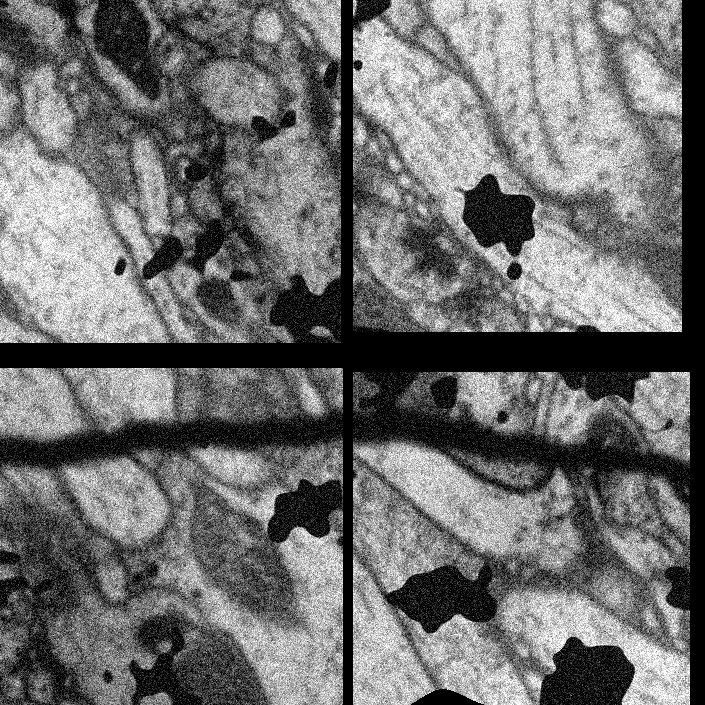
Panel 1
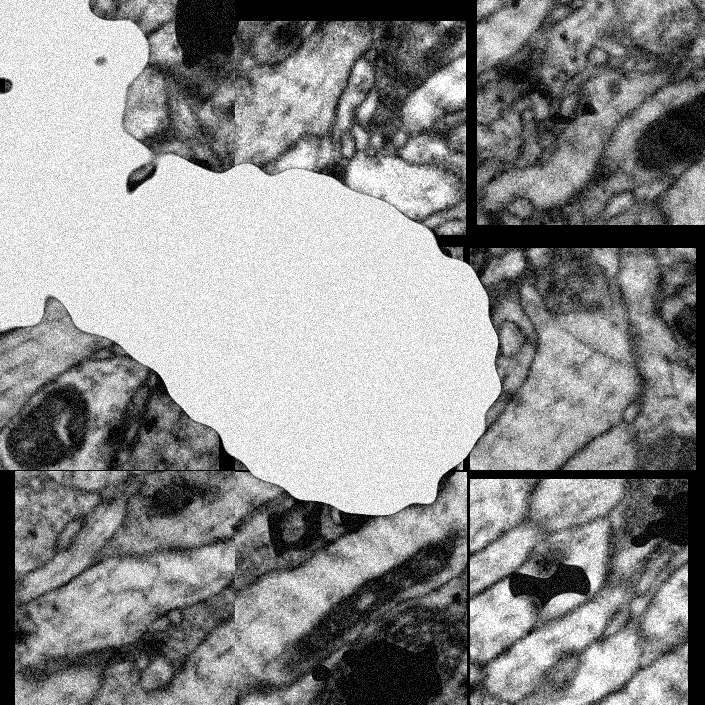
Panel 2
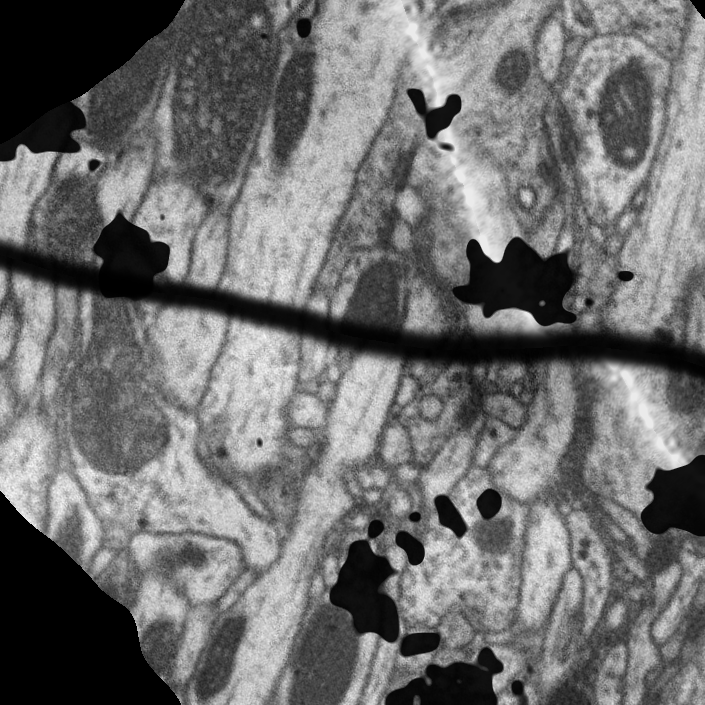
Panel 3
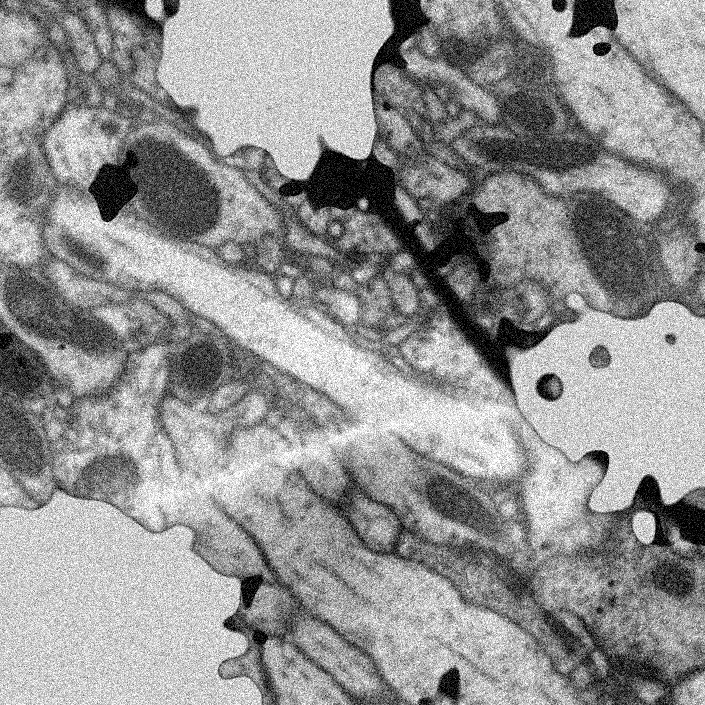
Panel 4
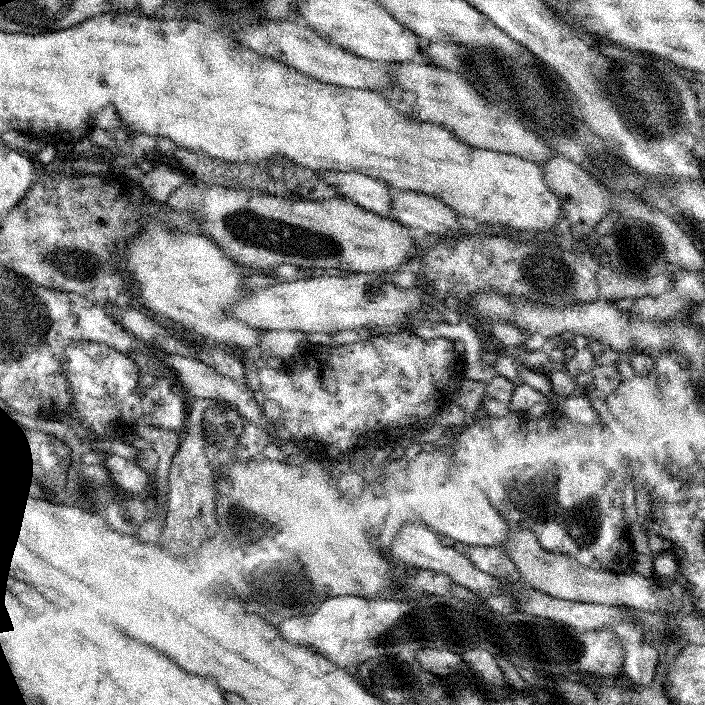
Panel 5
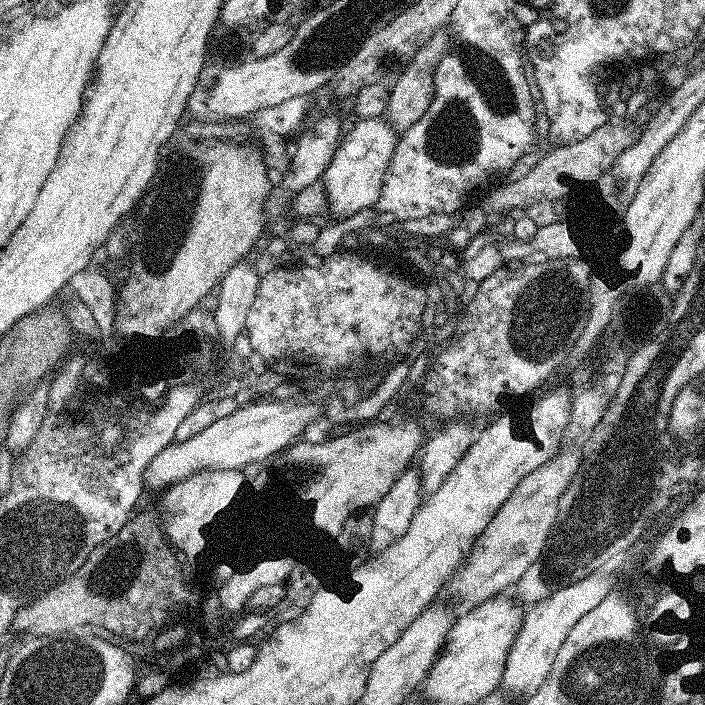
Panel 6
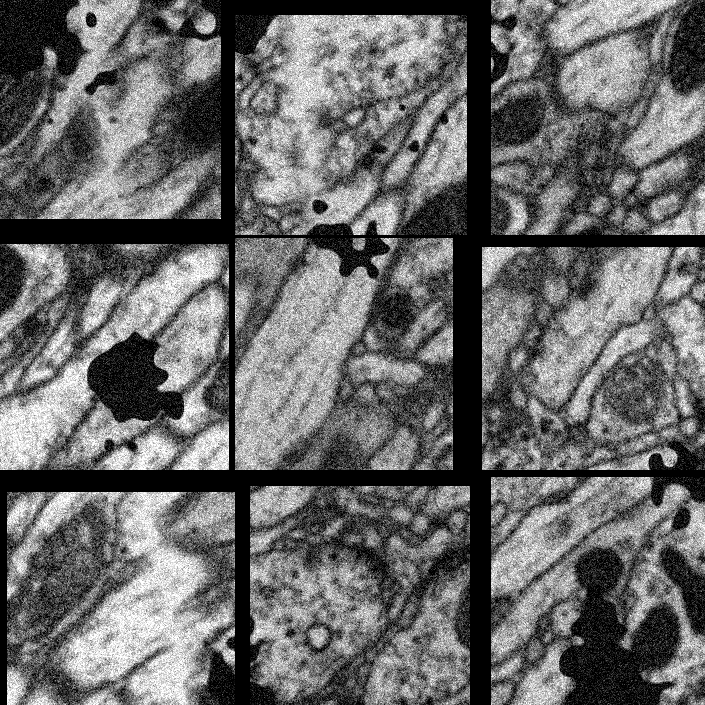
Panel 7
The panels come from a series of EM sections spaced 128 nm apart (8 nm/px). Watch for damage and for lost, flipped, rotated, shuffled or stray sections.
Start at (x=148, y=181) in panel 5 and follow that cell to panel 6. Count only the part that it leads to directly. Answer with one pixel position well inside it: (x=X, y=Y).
(x=205, y=516)

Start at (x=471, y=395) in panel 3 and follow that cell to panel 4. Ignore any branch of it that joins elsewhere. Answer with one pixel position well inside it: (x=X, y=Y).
(x=374, y=299)

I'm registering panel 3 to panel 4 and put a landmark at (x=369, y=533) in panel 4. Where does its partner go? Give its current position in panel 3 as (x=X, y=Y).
(x=310, y=292)

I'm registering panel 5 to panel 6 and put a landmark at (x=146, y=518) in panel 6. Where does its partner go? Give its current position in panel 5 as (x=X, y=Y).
(x=101, y=285)

